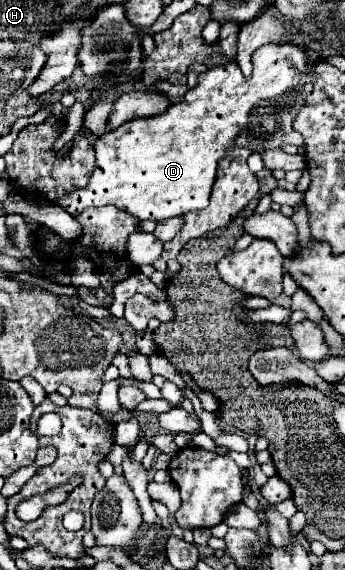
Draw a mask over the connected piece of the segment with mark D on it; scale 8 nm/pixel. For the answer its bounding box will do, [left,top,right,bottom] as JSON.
[57,45,313,221]

